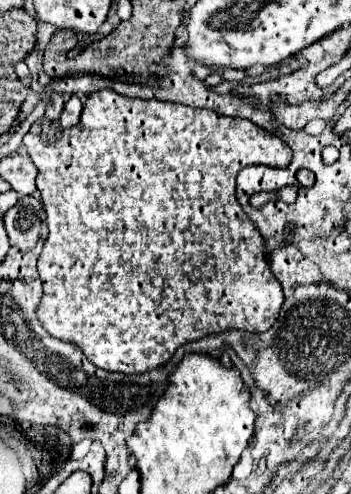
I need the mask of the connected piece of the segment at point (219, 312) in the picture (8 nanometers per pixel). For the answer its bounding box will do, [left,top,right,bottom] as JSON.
[24,89,292,375]

